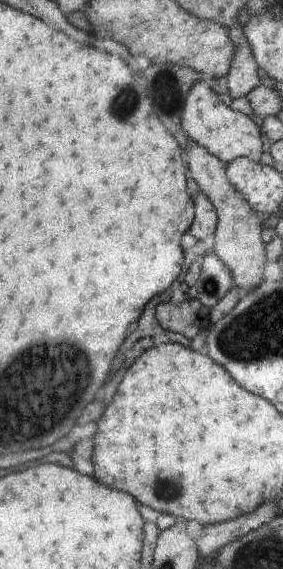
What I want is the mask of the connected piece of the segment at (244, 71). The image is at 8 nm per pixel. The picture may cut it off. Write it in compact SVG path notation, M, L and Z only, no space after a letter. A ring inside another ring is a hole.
M235 20L229 27L231 40L236 46L233 56L232 68L227 74L227 82L233 98L247 97L248 94L259 87L261 76L259 76L259 63L251 50L248 38L241 26Z

